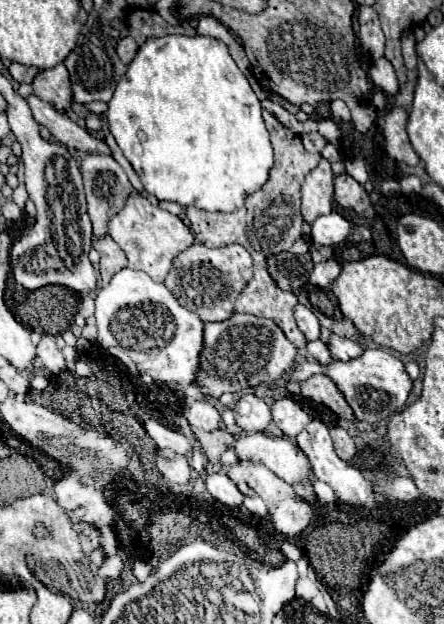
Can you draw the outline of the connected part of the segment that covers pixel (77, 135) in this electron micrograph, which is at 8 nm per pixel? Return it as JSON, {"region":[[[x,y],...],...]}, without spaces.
{"region":[[[35,94],[27,96],[27,104],[37,124],[43,124],[53,134],[53,138],[63,146],[71,150],[83,150],[83,152],[103,152],[103,154],[109,152],[107,144],[97,140],[93,132],[87,132],[85,128],[75,124],[67,114],[57,112],[51,104],[43,102]]]}

